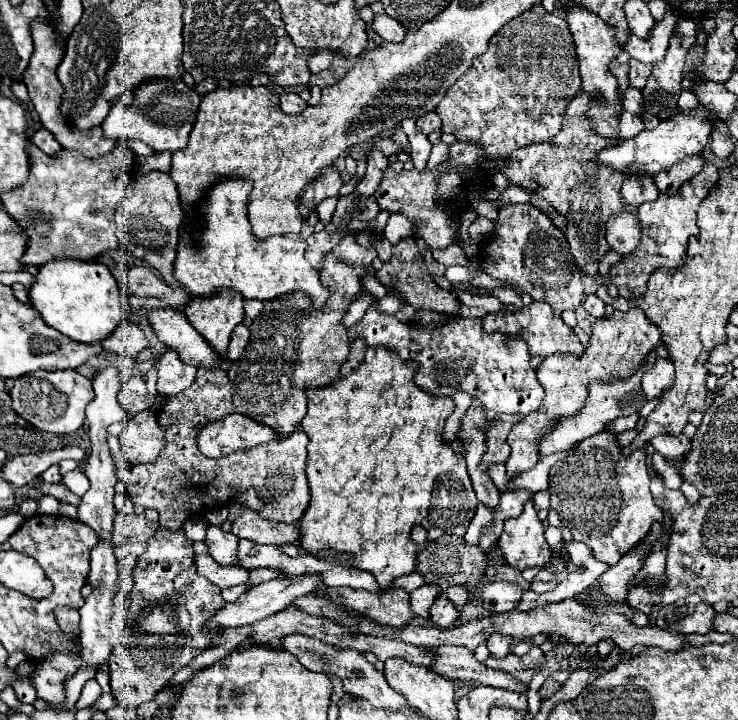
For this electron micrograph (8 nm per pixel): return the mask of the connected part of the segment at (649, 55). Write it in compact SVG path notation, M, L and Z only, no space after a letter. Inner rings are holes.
M667 10L665 16L655 22L653 30L649 32L649 38L637 38L629 30L623 50L639 62L645 62L645 64L659 62L665 56L665 50L667 50L669 38L671 38L671 30L675 28L677 20L679 20L679 16L673 10Z

